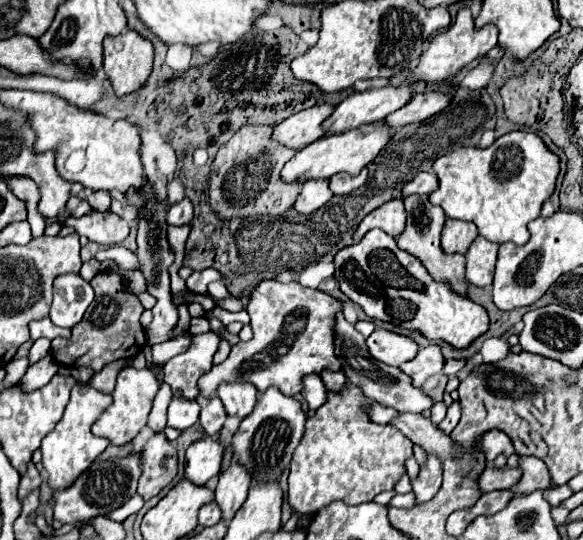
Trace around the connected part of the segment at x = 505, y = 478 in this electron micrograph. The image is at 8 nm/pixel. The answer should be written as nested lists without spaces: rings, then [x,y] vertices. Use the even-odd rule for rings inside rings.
[[[486,465],[478,477],[478,487],[484,493],[496,489],[510,489],[518,479],[520,479],[520,469],[508,469],[508,467],[496,469],[494,465]]]

